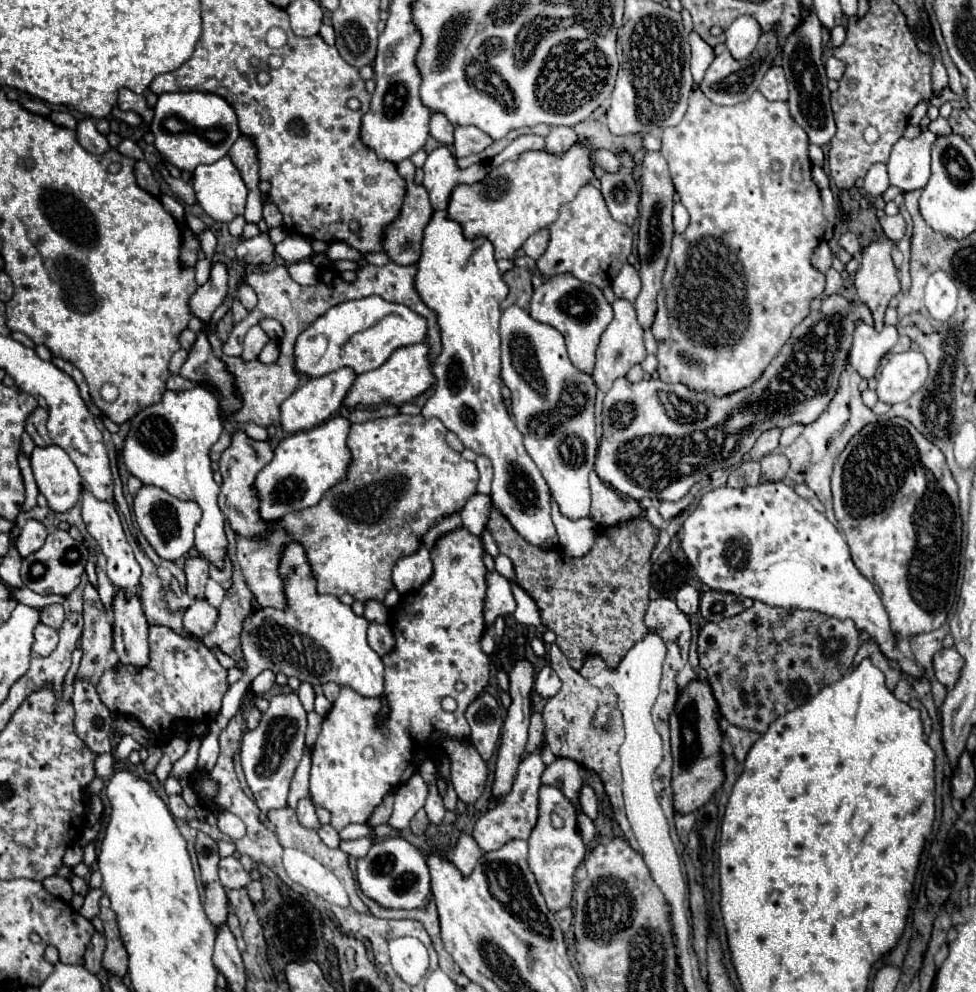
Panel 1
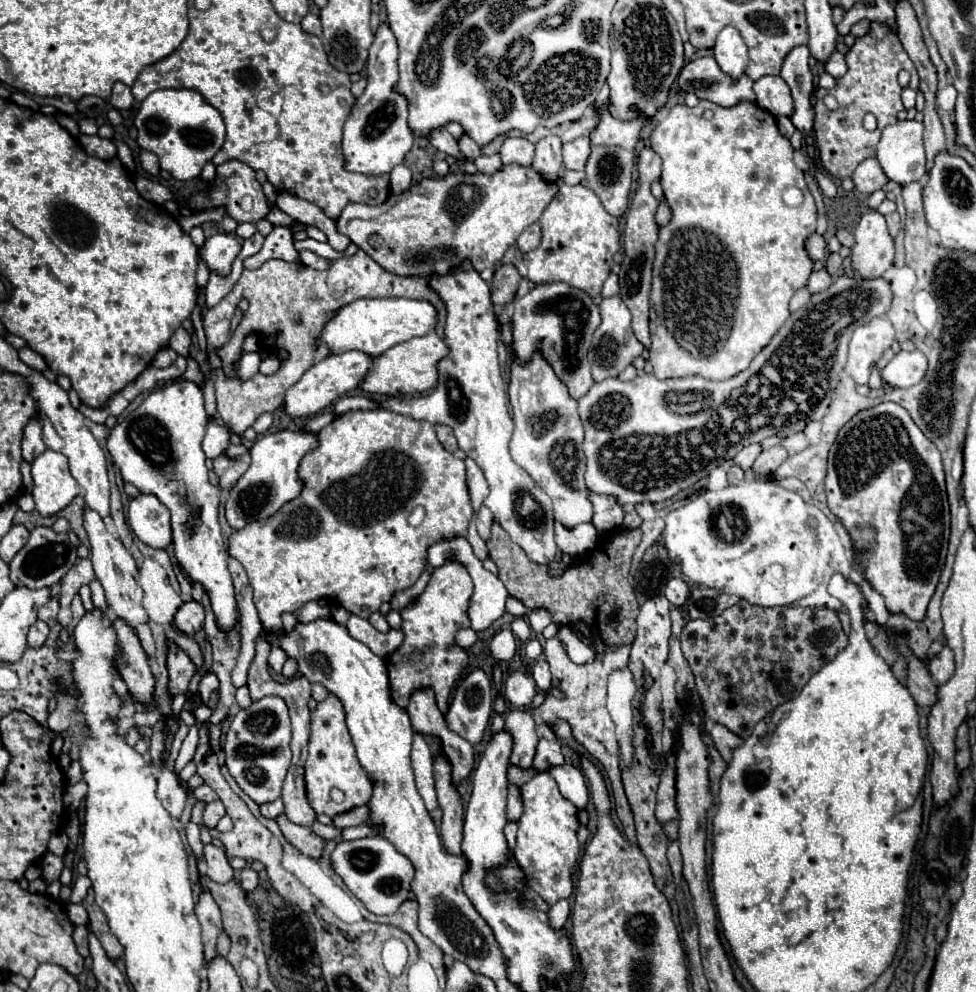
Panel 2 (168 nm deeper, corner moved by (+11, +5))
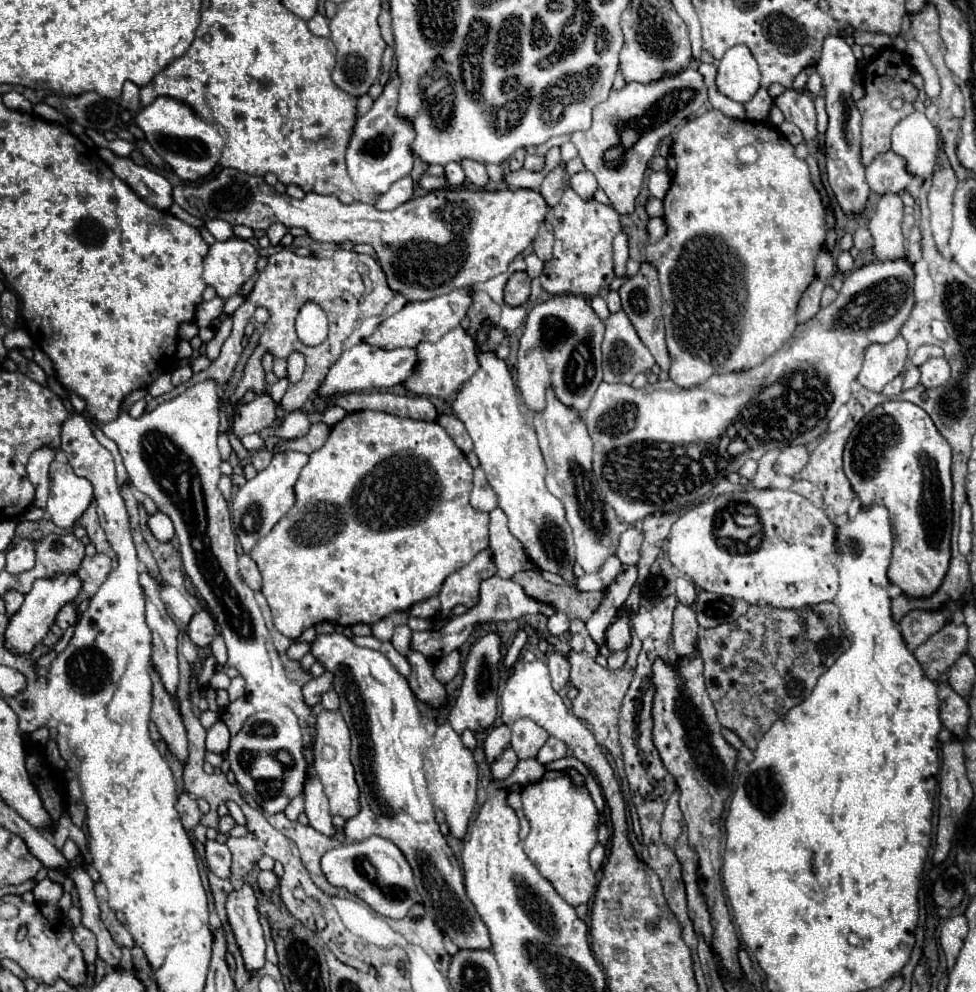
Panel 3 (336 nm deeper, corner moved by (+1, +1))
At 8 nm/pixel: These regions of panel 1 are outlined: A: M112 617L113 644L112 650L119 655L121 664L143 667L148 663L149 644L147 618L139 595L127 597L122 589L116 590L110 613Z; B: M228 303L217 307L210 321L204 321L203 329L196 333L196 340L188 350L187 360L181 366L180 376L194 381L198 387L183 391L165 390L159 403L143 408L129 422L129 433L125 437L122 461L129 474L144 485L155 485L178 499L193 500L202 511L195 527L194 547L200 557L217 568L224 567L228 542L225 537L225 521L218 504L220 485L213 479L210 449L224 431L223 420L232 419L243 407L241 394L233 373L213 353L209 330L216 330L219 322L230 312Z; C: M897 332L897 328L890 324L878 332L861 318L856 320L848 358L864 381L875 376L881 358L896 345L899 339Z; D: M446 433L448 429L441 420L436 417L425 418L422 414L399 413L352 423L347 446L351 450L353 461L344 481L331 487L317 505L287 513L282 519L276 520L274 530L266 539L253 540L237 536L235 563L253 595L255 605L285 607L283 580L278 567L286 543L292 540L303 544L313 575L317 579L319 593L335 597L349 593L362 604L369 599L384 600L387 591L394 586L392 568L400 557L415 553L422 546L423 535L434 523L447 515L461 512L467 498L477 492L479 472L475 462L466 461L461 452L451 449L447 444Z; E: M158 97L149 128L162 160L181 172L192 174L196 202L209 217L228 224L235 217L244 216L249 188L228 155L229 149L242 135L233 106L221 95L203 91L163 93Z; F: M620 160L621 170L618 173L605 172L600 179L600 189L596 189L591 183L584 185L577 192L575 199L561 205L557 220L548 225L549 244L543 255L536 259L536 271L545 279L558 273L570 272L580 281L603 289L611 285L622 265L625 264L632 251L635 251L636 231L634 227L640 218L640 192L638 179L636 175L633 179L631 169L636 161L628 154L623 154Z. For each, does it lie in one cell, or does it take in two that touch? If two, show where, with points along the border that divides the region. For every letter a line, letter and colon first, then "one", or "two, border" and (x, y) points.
A: one
B: two, border (198, 386), (201, 385), (213, 395), (217, 401), (218, 415), (222, 420)
C: one
D: one
E: two, border (227, 154), (224, 154), (215, 162), (199, 164), (192, 174)
F: two, border (600, 189), (608, 212), (616, 220), (633, 227)

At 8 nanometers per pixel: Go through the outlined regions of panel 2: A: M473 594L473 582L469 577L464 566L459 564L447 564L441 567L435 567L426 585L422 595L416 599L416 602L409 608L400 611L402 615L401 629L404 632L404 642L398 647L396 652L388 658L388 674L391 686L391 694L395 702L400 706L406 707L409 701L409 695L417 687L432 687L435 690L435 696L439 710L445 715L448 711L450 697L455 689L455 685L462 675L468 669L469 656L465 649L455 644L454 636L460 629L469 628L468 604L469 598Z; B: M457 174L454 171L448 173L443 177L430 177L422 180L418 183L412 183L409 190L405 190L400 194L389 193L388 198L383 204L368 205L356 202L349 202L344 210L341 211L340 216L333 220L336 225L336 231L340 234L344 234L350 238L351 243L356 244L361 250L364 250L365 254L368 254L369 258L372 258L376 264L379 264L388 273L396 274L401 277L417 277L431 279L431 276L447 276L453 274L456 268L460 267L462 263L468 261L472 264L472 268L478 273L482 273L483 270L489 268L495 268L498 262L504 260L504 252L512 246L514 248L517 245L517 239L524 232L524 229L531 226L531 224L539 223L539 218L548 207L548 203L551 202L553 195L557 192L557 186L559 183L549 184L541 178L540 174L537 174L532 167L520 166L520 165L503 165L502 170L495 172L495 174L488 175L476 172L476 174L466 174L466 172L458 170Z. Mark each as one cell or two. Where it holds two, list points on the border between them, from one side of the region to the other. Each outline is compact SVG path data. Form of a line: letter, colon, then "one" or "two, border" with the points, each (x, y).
A: one
B: one

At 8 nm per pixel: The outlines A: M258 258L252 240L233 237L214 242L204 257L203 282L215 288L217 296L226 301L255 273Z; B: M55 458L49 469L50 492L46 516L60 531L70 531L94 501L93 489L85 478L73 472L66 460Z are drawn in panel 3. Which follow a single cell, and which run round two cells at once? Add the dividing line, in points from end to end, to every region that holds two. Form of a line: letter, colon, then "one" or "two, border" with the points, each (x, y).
A: one
B: one

